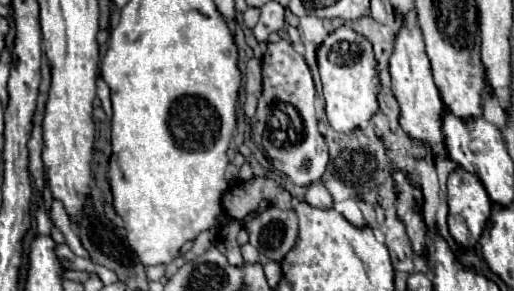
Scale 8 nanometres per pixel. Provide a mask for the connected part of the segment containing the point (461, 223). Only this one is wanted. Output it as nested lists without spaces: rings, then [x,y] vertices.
[[[457,168],[447,182],[447,192],[449,192],[449,216],[447,216],[447,224],[449,224],[449,234],[455,238],[455,242],[467,250],[473,248],[479,242],[479,236],[487,224],[487,218],[491,214],[491,200],[483,188],[483,184],[479,182],[479,178],[471,172],[465,172],[463,168]]]

